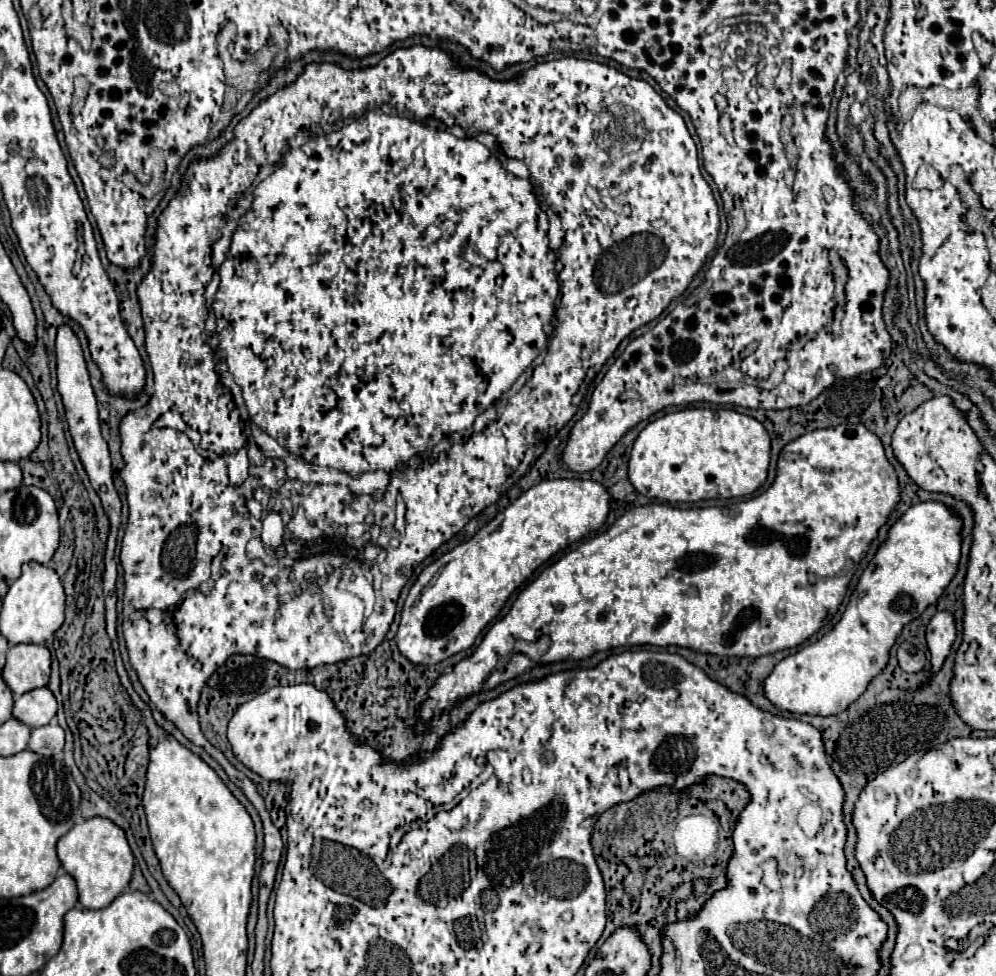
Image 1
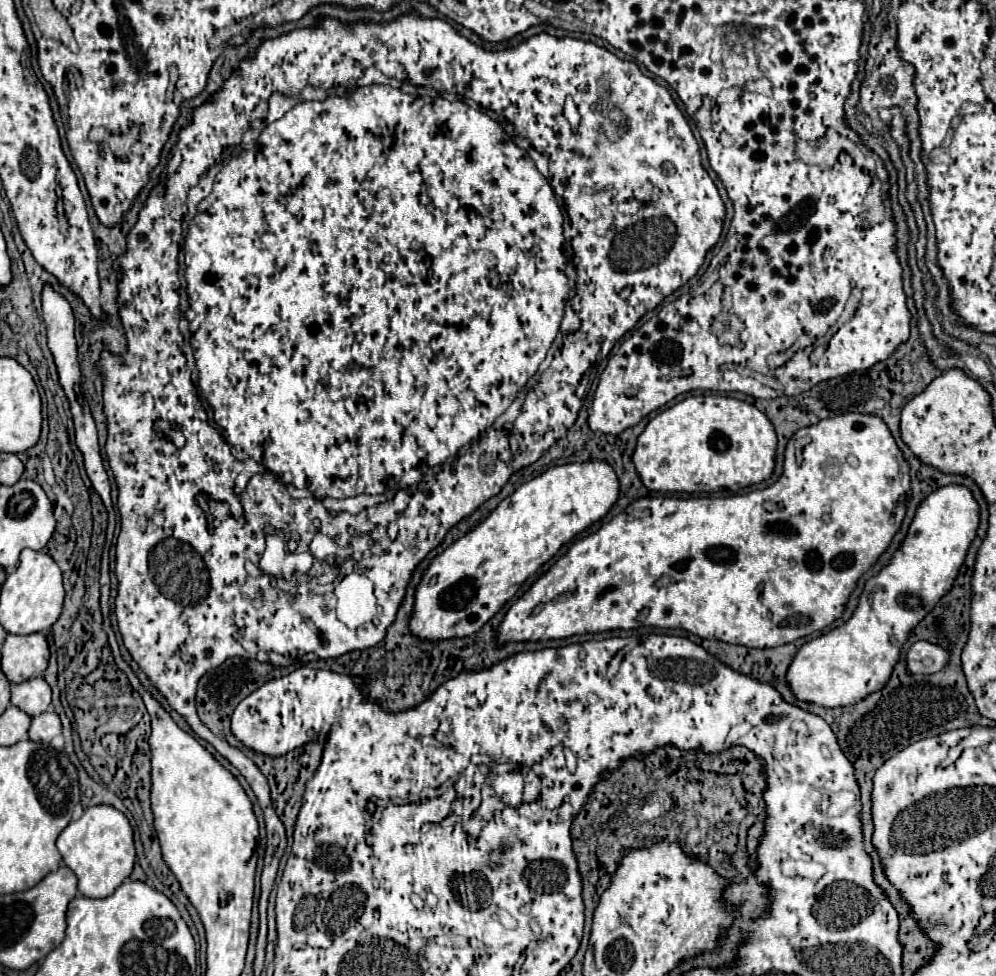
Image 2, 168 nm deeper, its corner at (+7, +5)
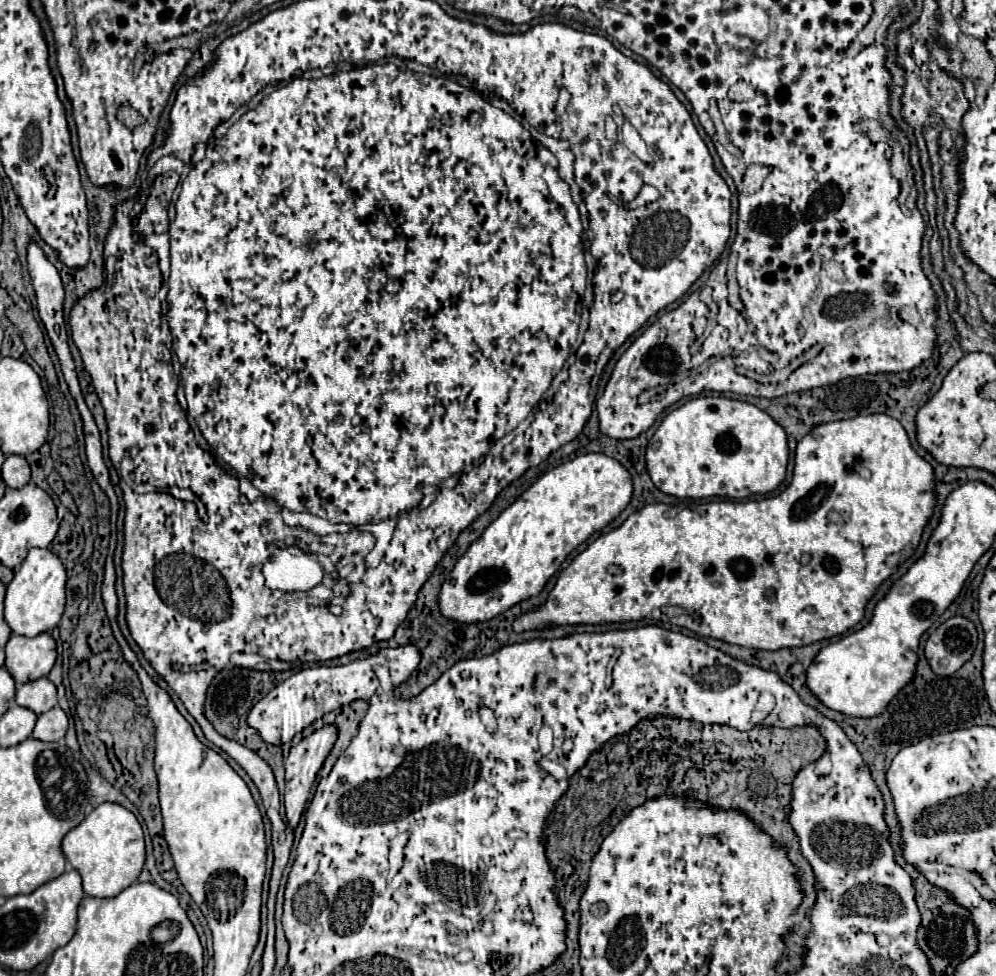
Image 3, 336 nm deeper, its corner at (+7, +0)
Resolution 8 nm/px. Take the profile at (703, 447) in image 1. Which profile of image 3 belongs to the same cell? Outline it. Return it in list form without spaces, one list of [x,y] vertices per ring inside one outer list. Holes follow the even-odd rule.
[[[699,396],[669,412],[645,452],[645,466],[653,484],[675,498],[749,498],[775,490],[787,470],[787,434],[763,410],[753,404]]]

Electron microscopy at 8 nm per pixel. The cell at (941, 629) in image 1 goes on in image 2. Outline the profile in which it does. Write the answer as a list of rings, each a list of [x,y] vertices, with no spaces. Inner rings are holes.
[[[947,485],[931,493],[919,505],[909,535],[891,563],[867,581],[853,617],[831,633],[805,643],[795,655],[787,681],[797,699],[821,707],[847,707],[885,687],[913,627],[953,587],[977,529],[979,503],[969,487]]]

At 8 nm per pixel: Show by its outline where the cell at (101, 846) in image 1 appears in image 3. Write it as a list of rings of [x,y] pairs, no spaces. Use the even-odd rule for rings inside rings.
[[[105,802],[97,806],[77,828],[63,838],[63,854],[83,878],[83,890],[95,898],[113,898],[131,886],[145,864],[143,830],[135,814],[119,804]]]

